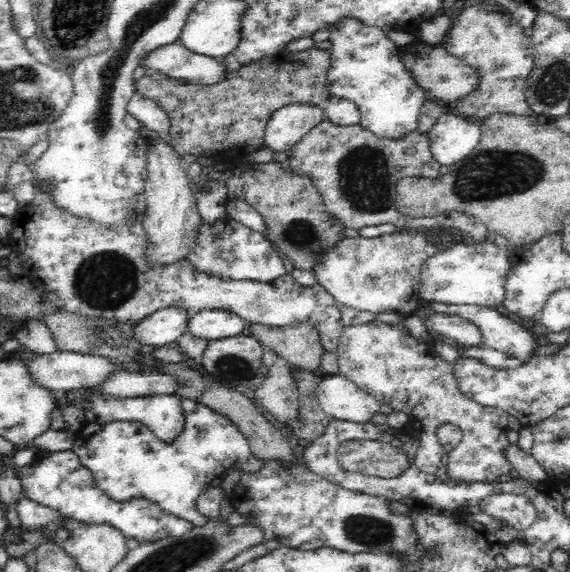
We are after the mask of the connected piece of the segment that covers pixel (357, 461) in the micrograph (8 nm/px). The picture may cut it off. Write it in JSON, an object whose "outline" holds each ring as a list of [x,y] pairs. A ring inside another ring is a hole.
{"outline":[[[349,439],[337,448],[342,469],[373,477],[397,477],[411,460],[401,447],[370,439]]]}

